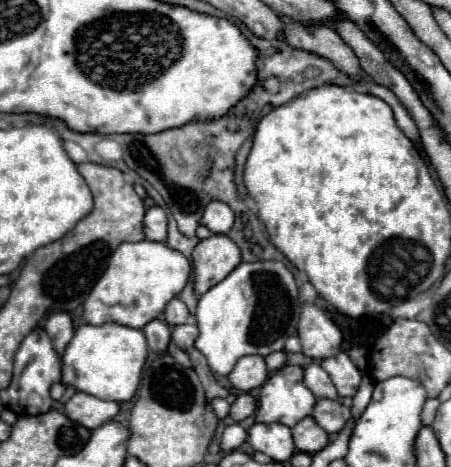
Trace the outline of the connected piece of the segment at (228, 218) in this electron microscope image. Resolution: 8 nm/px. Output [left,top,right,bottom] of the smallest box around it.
[202,201,234,233]

